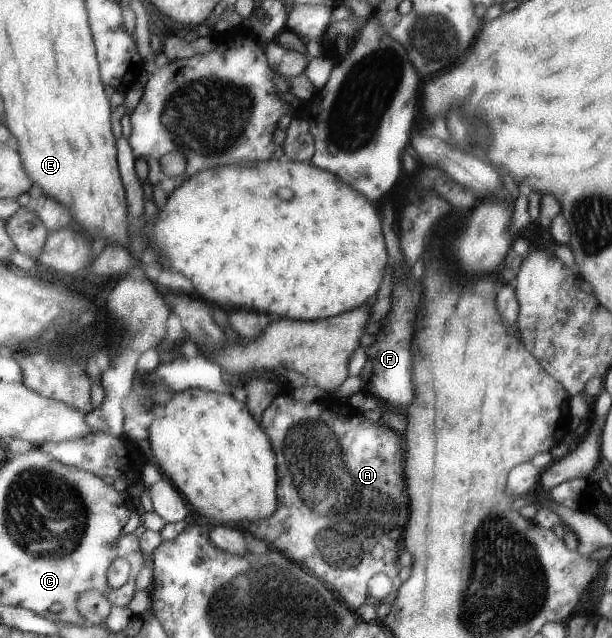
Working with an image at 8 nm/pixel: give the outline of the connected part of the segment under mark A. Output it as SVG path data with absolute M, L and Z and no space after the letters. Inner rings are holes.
M290 393L279 394L273 401L273 404L267 408L263 413L260 425L272 440L273 448L277 452L277 460L279 460L279 474L281 474L281 482L279 482L279 494L281 494L280 506L277 509L277 514L272 514L271 524L267 524L267 520L263 522L243 522L243 528L255 534L261 540L269 540L269 546L282 553L287 557L304 566L305 569L312 572L317 577L321 578L327 586L333 585L335 592L345 599L345 602L353 609L361 608L363 604L372 604L378 607L380 604L391 605L396 601L399 594L401 582L399 572L401 568L397 567L395 560L402 552L403 540L406 526L409 522L411 510L409 510L409 492L407 492L408 482L405 478L405 456L407 454L407 442L404 435L397 433L393 427L387 424L379 424L377 421L371 421L363 416L361 411L354 411L347 401L339 397L327 397L326 399L316 401L300 401ZM379 573L387 573L391 578L393 586L391 592L383 598L383 600L376 599L371 593L369 582Z

